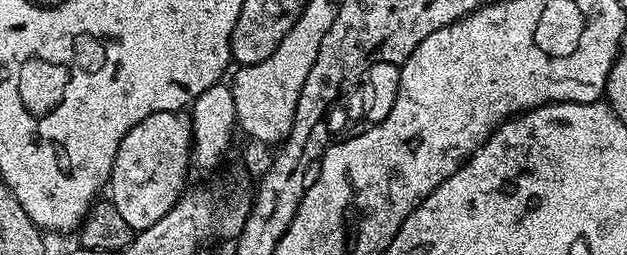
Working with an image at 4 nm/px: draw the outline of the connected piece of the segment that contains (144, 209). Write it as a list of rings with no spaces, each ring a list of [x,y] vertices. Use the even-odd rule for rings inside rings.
[[[165,110],[142,118],[142,122],[138,122],[138,126],[122,138],[118,154],[111,160],[110,199],[118,214],[126,218],[126,226],[130,226],[133,233],[154,226],[158,218],[165,216],[179,202],[185,191],[184,183],[188,180],[190,169],[192,129],[189,121],[180,116],[183,115]]]

